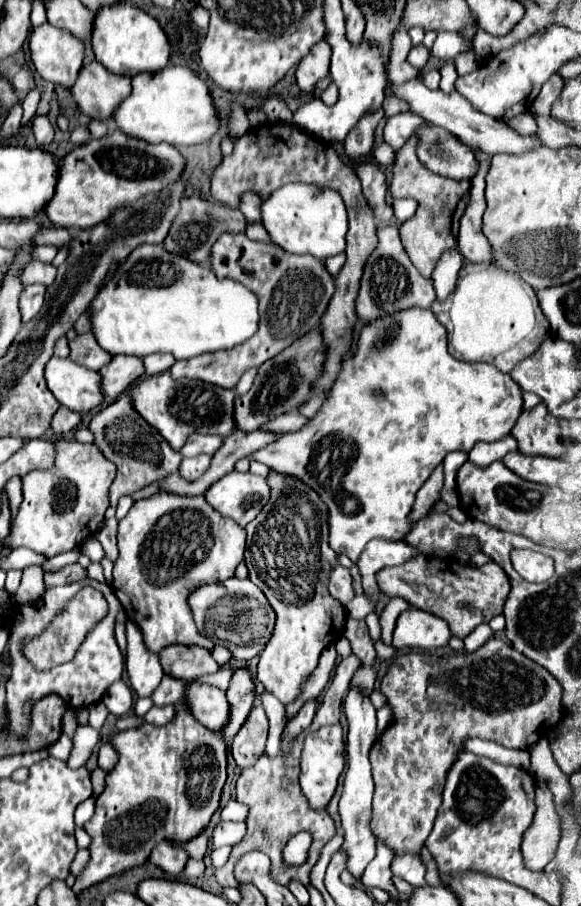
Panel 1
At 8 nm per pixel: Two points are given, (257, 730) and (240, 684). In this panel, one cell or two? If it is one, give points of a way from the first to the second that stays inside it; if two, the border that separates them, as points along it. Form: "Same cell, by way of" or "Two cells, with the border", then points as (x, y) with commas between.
Two cells, with the border (230, 745), (237, 732), (241, 729), (241, 726), (245, 723), (245, 720), (248, 719), (249, 712), (252, 711), (252, 705), (256, 699)

